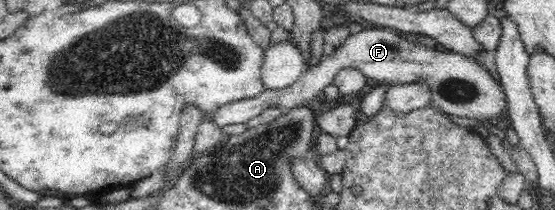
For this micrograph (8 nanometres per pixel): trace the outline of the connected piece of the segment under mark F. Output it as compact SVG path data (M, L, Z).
M387 28L363 30L351 35L346 43L330 56L322 56L316 66L305 70L302 76L288 88L282 90L264 90L260 95L230 102L220 106L211 115L212 122L220 128L228 125L246 124L248 120L260 116L266 108L279 106L283 110L296 108L300 104L312 104L324 88L333 83L335 74L342 68L356 68L365 78L372 78L381 83L389 82L392 85L412 84L422 81L430 87L430 102L440 107L445 113L460 118L476 118L488 123L490 118L503 118L506 111L507 96L500 84L490 75L484 65L472 57L448 50L447 52L434 51L422 46L416 46L398 32Z

